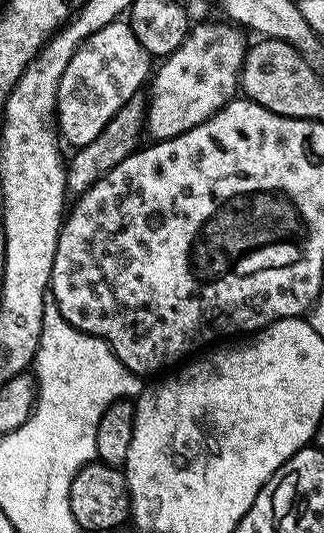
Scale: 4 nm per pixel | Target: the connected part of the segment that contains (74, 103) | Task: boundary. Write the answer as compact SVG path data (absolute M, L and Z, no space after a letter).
M128 22L112 23L99 29L99 33L87 37L75 57L71 57L67 69L63 69L63 77L59 81L55 123L60 138L66 144L69 142L73 149L95 141L111 117L119 113L121 106L146 86L151 75L149 63L150 55L145 52L143 45L139 45Z

